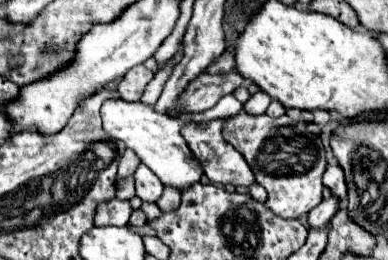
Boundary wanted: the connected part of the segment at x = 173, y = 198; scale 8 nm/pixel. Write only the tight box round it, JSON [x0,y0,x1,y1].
[156,188,180,212]

